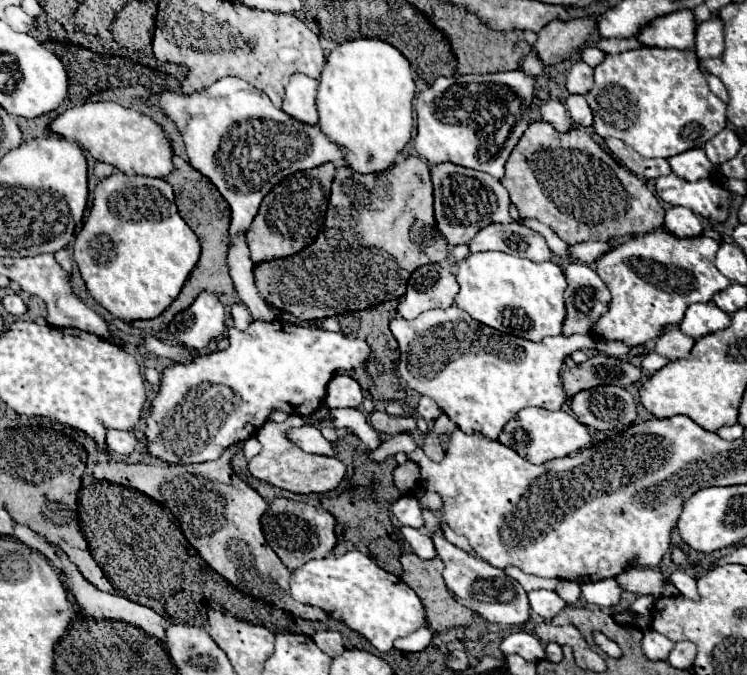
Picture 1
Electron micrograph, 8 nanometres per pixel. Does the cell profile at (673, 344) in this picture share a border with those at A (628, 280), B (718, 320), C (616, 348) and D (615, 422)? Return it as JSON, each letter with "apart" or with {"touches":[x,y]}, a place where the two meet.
{"A":{"touches":[664,332]},"B":{"touches":[685,334]},"C":"apart","D":"apart"}

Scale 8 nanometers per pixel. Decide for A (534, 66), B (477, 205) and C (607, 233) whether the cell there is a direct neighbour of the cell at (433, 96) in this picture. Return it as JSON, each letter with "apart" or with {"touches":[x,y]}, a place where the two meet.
{"A":{"touches":[526,72]},"B":{"touches":[462,166]},"C":{"touches":[513,149]}}

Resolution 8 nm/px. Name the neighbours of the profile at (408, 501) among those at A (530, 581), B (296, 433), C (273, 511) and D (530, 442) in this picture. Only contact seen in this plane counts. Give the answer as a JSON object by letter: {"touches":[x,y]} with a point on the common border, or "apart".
{"A":"apart","B":"apart","C":"apart","D":"apart"}

